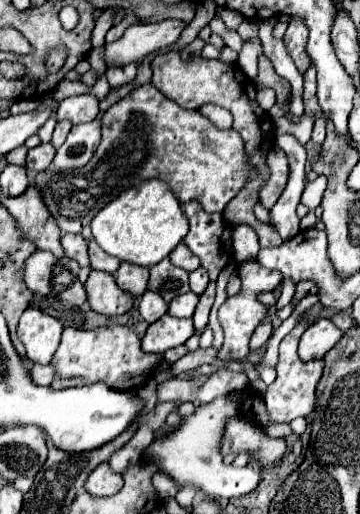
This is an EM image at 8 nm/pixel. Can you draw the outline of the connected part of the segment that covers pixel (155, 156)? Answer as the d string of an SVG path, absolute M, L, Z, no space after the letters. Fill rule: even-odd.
M146 83L146 85L132 89L124 99L114 103L110 111L106 111L106 115L102 115L102 143L88 165L80 169L72 169L72 171L60 171L60 173L56 173L56 169L50 167L48 171L32 175L32 183L40 187L44 203L48 211L52 213L52 217L56 219L56 225L60 227L60 231L80 233L82 227L88 225L92 217L108 201L116 197L116 193L126 189L126 177L128 177L130 187L138 185L140 181L160 177L172 187L180 203L188 203L196 199L202 205L202 209L206 209L208 213L222 213L228 201L234 199L234 195L244 187L244 183L250 177L250 171L248 171L248 163L244 155L242 137L236 131L216 129L198 111L182 109L180 105L168 101L150 83Z

